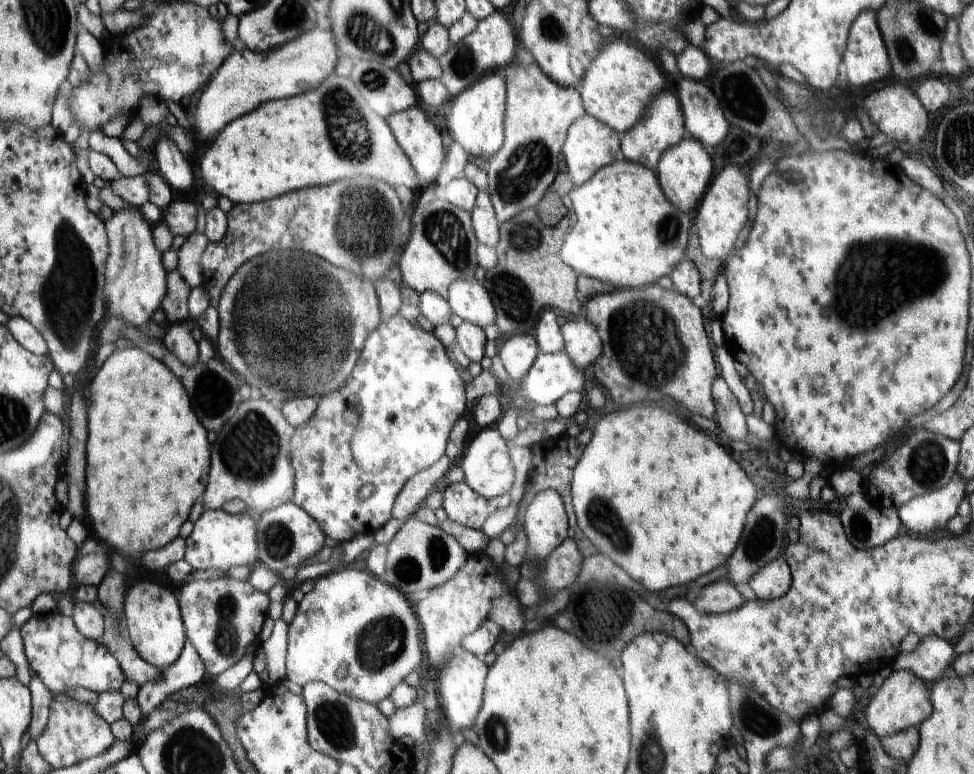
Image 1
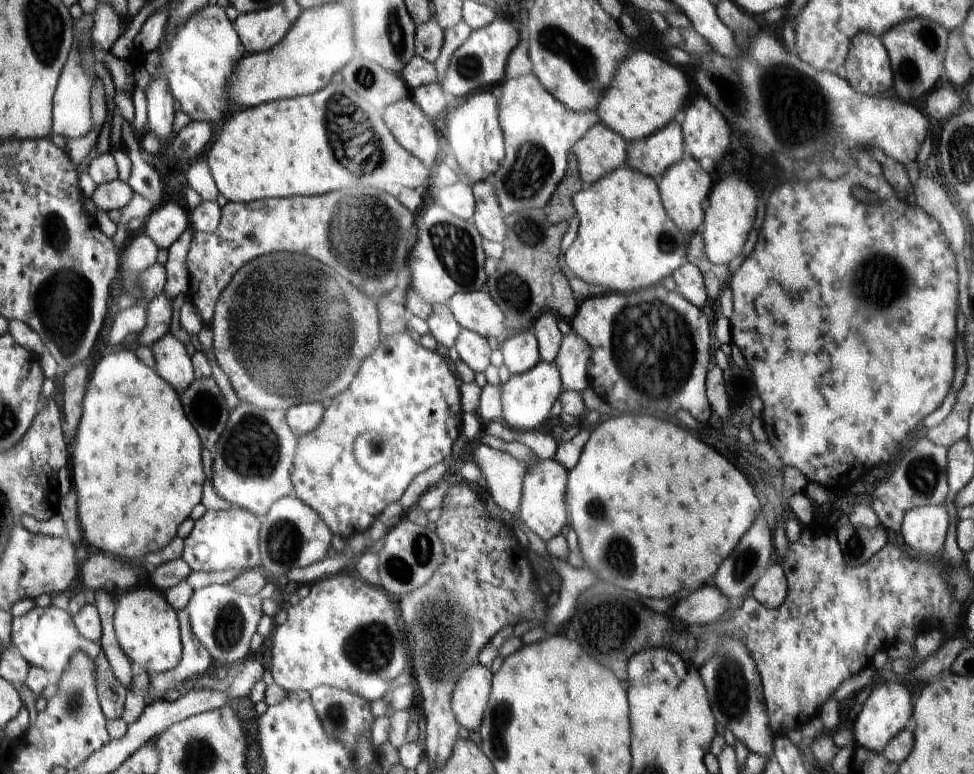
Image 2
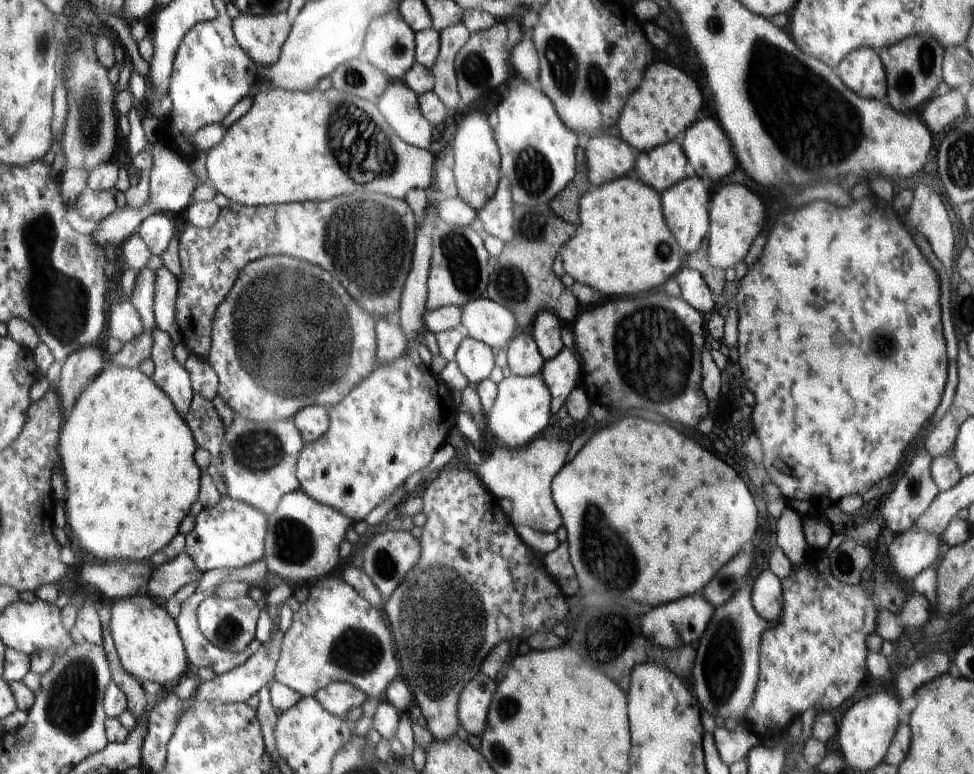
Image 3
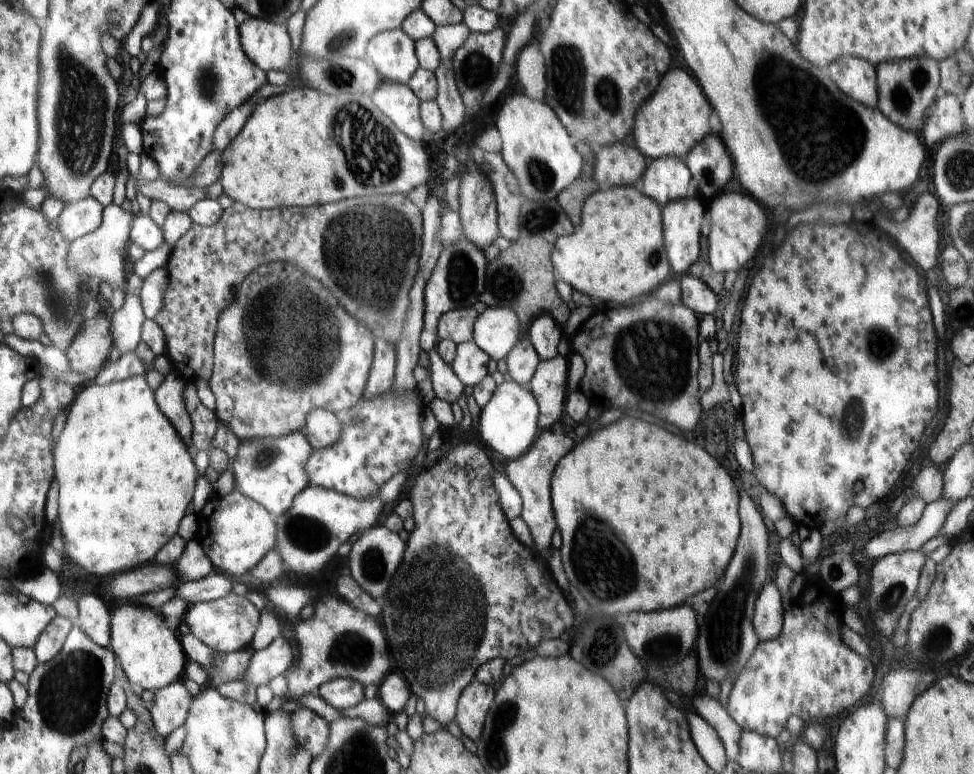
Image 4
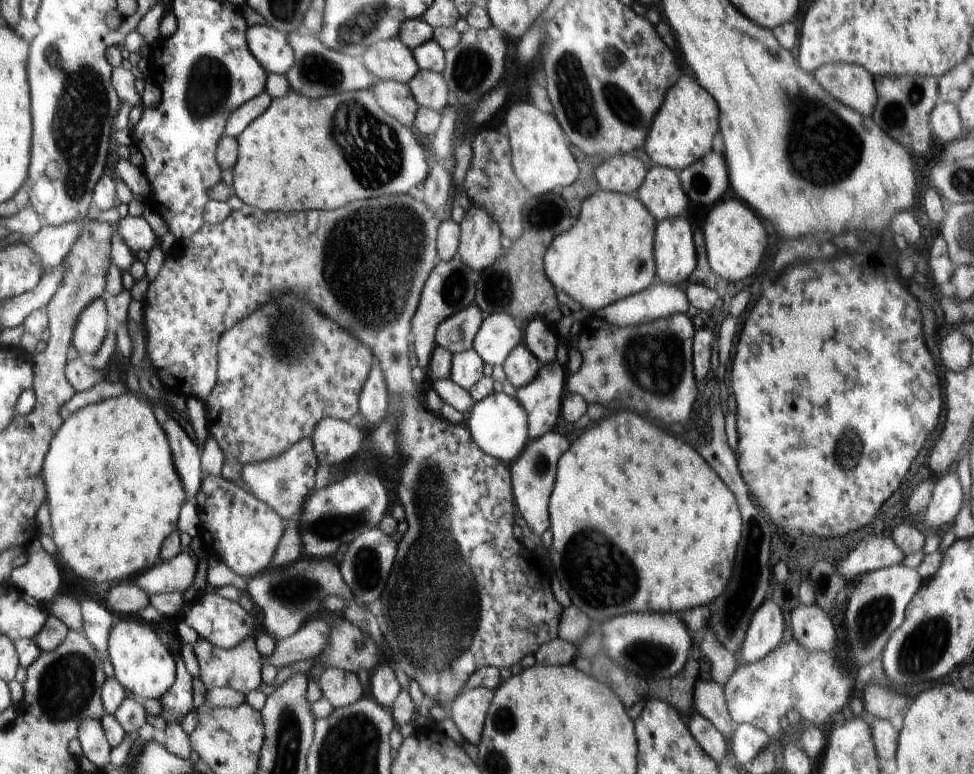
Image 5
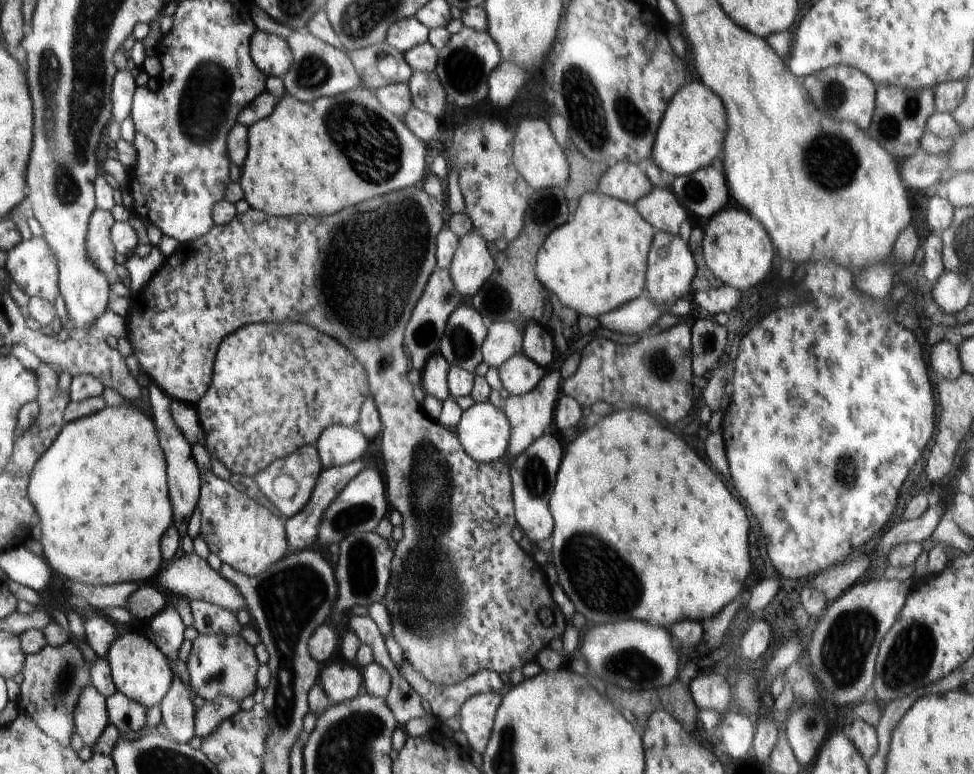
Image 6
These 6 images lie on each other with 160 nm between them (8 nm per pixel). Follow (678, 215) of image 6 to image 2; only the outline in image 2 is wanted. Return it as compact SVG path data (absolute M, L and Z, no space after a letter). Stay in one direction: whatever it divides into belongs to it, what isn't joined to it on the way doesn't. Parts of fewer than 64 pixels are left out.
M673 121L648 139L631 140L628 165L659 184L664 172L682 160L682 133L678 122Z

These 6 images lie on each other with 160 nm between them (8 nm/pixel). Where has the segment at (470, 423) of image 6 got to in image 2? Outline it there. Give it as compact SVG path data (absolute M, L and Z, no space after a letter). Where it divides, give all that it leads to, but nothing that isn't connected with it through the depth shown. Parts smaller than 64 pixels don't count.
M541 361L530 371L522 374L510 375L509 380L501 384L501 405L502 418L510 429L518 432L535 434L541 430L550 418L550 408L560 399L561 392L561 373L554 363L548 364Z

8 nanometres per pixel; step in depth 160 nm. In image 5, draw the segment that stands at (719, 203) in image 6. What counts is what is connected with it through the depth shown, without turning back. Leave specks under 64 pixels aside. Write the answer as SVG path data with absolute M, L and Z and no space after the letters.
M709 152L704 159L678 172L681 187L696 206L715 205L728 190L729 170L726 170L724 159L722 153Z

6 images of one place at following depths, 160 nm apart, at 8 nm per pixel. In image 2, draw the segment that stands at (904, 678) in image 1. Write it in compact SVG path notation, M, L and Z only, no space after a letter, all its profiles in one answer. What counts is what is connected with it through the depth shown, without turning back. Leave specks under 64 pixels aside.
M900 680L886 681L880 684L868 696L862 710L858 712L853 720L853 734L855 736L855 746L860 746L871 750L873 753L882 753L886 746L896 738L913 716L912 700L910 692Z

